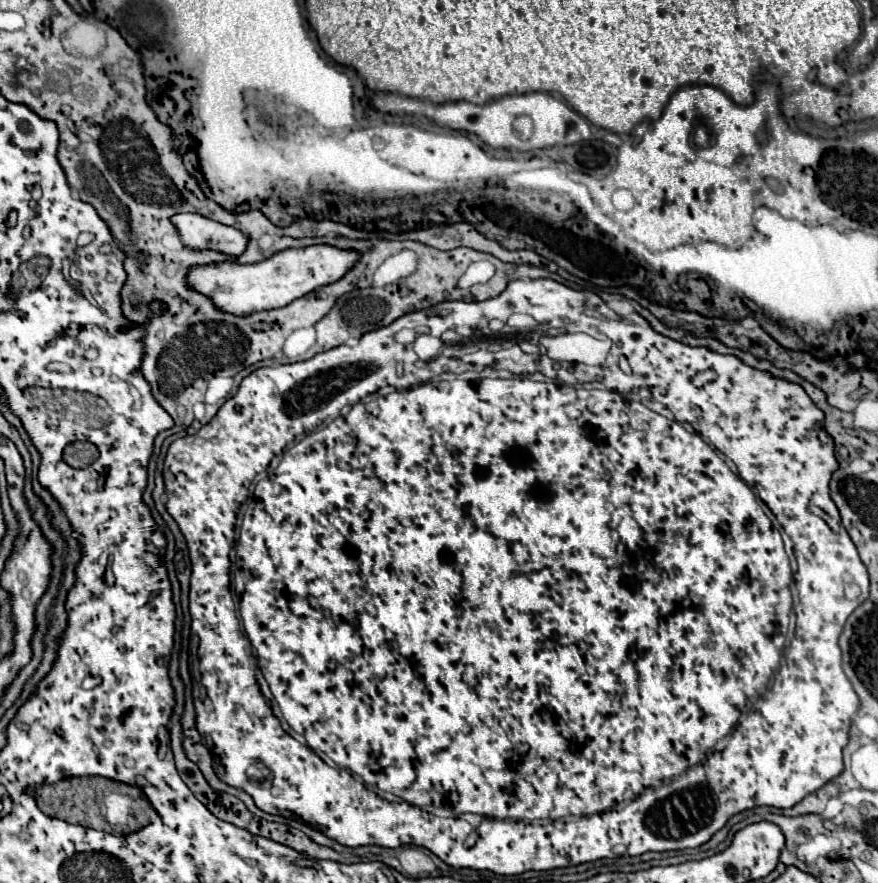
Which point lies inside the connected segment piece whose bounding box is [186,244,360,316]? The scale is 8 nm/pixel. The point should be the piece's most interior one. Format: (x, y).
(241, 289)

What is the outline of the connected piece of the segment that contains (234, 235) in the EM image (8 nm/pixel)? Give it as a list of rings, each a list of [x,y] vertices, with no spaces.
[[[176,214],[172,222],[178,228],[178,236],[184,246],[194,250],[218,250],[230,256],[240,256],[246,252],[250,238],[234,226],[220,224],[200,214]]]

